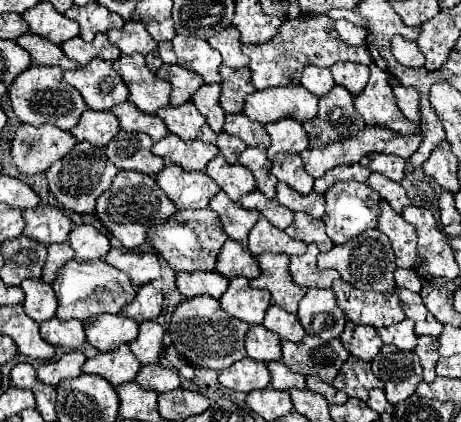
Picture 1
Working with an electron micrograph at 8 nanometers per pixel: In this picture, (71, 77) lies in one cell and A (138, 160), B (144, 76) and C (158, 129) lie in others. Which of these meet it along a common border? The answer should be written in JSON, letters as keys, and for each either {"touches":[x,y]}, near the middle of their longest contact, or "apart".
{"A":"apart","B":{"touches":[122,80]},"C":{"touches":[119,104]}}

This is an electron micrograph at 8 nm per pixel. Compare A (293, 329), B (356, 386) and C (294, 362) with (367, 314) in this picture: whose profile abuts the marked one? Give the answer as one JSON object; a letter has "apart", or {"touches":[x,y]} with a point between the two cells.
{"A":"apart","B":"apart","C":"apart"}

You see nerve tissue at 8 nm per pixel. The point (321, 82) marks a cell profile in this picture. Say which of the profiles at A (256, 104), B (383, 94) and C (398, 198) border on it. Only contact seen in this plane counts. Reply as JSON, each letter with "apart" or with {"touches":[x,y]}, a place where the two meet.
{"A":{"touches":[308,90]},"B":"apart","C":"apart"}

